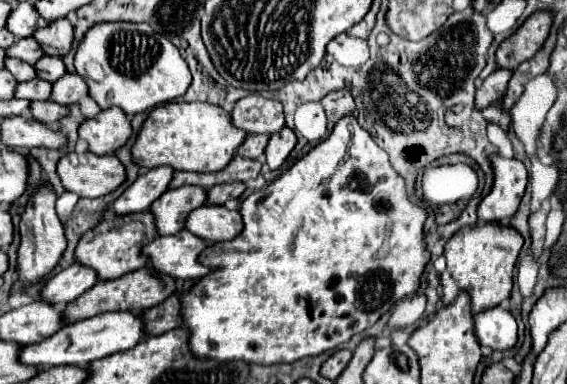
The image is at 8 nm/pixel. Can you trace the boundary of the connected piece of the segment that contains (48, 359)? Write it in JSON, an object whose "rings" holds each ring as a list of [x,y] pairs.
{"rings":[[[104,312],[100,316],[92,316],[88,320],[78,320],[74,324],[66,324],[54,336],[42,340],[40,344],[24,346],[20,352],[20,360],[24,364],[34,364],[38,368],[52,368],[60,364],[74,364],[86,368],[90,362],[106,358],[116,352],[124,352],[134,348],[144,338],[144,320],[134,312]]]}

